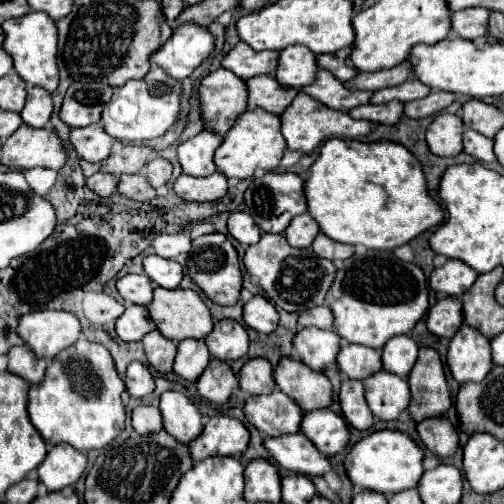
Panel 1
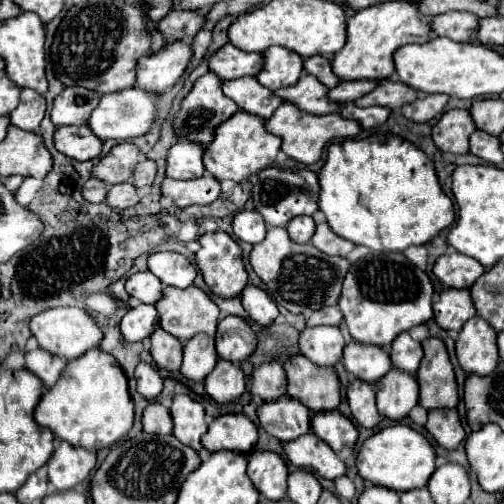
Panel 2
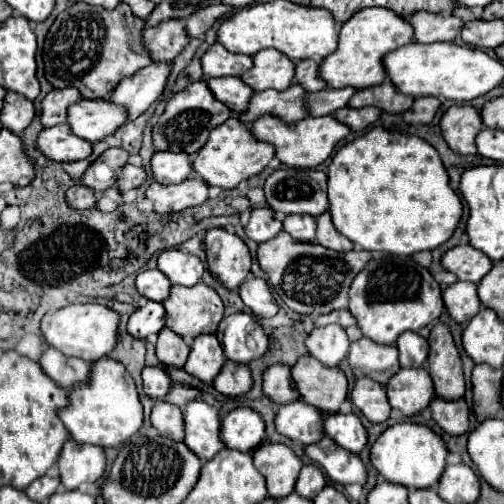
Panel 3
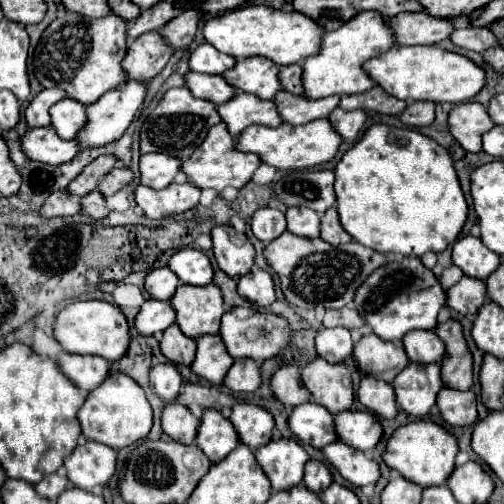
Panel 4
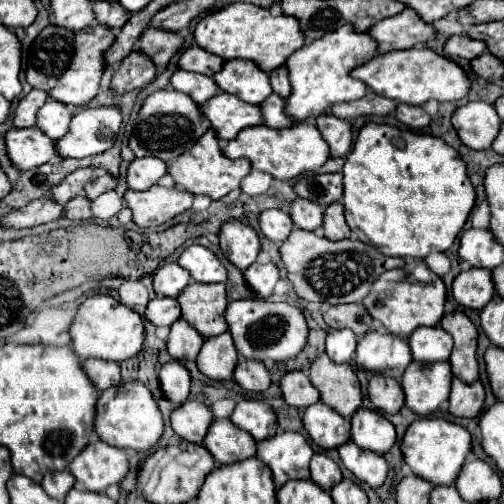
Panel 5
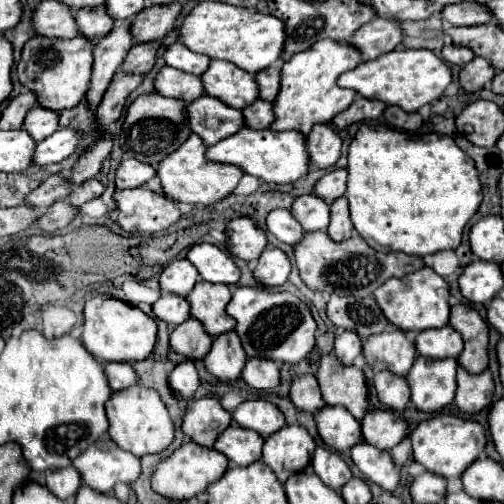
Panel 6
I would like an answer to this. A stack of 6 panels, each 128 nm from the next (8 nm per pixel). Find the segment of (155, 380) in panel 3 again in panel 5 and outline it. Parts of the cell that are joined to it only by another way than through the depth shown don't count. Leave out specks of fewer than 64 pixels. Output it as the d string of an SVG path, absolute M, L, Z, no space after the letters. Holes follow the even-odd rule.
M172 360L160 368L160 386L168 400L182 404L190 392L190 372L178 360Z

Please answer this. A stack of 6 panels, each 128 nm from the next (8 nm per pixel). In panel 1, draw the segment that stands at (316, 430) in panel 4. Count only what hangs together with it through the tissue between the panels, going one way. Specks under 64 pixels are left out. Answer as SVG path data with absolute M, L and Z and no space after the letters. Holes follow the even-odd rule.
M274 390L270 394L246 398L244 414L266 436L282 436L300 432L302 408L284 392Z

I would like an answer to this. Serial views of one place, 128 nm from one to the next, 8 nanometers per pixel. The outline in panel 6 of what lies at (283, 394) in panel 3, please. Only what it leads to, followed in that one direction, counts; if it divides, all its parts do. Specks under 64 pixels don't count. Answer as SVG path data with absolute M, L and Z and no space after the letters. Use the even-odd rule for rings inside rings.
M306 374L306 376L300 376L292 382L292 388L290 388L290 400L294 402L296 408L304 410L304 412L316 412L320 408L326 406L322 394L320 394L320 388L318 388L318 382L312 374Z

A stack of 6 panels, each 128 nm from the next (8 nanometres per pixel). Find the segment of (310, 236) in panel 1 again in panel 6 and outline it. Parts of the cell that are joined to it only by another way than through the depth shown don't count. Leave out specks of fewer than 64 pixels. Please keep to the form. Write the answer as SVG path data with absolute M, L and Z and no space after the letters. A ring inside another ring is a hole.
M304 194L294 200L292 214L296 216L296 220L302 224L302 228L306 232L316 232L316 230L324 230L328 226L330 206L328 206L328 202L324 202L322 198L318 198L314 194Z

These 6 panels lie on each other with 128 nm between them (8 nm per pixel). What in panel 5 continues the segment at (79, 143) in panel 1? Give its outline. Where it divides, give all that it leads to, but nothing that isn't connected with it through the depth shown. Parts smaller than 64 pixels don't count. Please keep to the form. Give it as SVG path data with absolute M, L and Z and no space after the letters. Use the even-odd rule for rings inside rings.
M36 126L32 128L12 128L6 132L6 154L14 168L20 172L38 168L56 158L56 150L52 148L54 140L48 140L44 132Z

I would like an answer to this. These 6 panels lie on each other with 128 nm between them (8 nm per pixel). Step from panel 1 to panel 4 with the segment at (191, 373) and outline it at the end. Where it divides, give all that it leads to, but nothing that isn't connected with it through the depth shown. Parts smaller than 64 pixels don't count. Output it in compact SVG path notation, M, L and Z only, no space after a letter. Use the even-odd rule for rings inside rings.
M206 334L196 342L198 342L198 352L196 360L192 362L192 372L208 380L210 384L222 384L226 372L234 364L234 358L228 354L222 338Z

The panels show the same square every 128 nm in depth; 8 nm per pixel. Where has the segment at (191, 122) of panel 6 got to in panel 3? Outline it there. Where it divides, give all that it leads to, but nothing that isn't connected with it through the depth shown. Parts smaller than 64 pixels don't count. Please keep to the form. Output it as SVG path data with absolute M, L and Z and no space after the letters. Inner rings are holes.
M292 84L284 92L254 92L250 98L250 104L246 112L240 114L240 122L250 124L252 120L272 114L284 122L298 122L304 118L304 112L300 112L300 96L304 94L304 88L296 88Z

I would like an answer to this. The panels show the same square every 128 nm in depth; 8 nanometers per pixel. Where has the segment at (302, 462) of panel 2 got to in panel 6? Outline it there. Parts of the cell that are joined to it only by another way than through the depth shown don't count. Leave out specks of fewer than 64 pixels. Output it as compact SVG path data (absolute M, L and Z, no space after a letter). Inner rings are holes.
M358 444L350 450L350 456L358 470L382 490L396 490L400 484L400 470L394 466L388 450L378 450L370 444Z

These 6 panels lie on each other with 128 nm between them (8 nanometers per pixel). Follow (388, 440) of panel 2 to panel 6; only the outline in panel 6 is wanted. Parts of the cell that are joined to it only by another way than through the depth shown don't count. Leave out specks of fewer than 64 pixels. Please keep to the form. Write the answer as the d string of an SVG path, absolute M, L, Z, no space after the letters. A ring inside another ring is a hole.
M442 414L420 422L418 428L410 432L410 440L412 440L416 462L424 464L428 472L454 478L454 476L462 476L462 472L482 454L486 446L486 430L482 424L474 420L462 420L452 414Z

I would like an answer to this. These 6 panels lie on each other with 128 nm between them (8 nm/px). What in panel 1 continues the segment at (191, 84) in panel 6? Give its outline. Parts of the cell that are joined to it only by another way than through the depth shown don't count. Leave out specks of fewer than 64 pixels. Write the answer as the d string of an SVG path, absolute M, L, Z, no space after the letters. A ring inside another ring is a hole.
M256 76L246 82L248 90L248 108L264 108L270 114L280 116L284 108L298 94L294 88L280 88L272 76Z

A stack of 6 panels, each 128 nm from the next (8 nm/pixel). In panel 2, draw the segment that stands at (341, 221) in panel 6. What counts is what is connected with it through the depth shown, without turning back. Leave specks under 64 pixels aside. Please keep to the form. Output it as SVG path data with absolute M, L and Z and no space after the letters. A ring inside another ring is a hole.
M320 222L320 224L316 226L316 234L312 236L312 244L314 244L320 252L330 254L330 256L346 256L346 254L354 248L352 242L348 242L348 240L336 236L326 222Z

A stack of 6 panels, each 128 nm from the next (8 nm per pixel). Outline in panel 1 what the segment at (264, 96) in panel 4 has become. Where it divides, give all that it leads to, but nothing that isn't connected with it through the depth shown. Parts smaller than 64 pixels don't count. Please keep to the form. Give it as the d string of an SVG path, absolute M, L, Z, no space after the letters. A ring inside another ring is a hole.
M288 46L278 52L274 78L286 88L304 88L304 84L312 80L312 72L316 70L316 56L312 56L308 48Z

